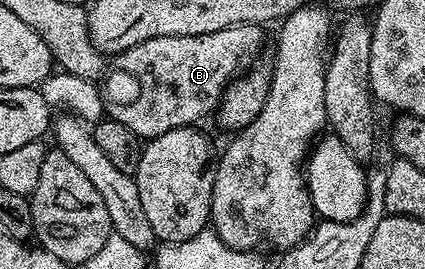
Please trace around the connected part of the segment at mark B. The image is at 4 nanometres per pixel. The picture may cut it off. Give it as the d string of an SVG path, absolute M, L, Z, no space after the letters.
M244 25L219 29L216 33L204 33L196 37L152 37L140 45L129 47L113 60L114 68L111 71L109 68L101 80L105 114L121 125L126 125L142 141L160 137L160 133L168 133L168 129L201 124L205 115L213 116L217 112L222 92L239 74L238 66L242 62L250 65L257 60L254 58L262 47L262 31L263 28L259 25Z

